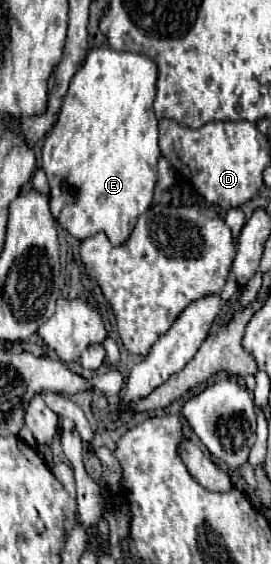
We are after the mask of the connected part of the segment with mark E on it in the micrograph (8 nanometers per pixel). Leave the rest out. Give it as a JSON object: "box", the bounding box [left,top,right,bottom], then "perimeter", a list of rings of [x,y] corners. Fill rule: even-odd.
{"box":[42,47,160,245],"perimeter":[[[94,47],[88,51],[82,67],[76,71],[76,75],[70,81],[70,89],[64,97],[60,115],[56,125],[52,127],[52,131],[48,133],[44,147],[42,147],[42,169],[46,171],[48,177],[48,185],[50,185],[50,211],[54,215],[54,219],[76,239],[86,239],[92,237],[100,231],[104,231],[110,239],[112,245],[120,245],[122,241],[128,239],[128,235],[134,229],[136,219],[150,207],[152,203],[152,195],[154,195],[154,185],[158,179],[158,159],[160,159],[160,149],[158,149],[158,119],[154,115],[152,103],[154,103],[154,93],[156,93],[156,79],[158,79],[158,67],[154,65],[154,61],[150,61],[150,57],[142,55],[142,53],[130,53],[130,51],[114,51],[112,47]]]}

